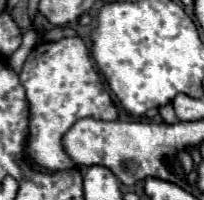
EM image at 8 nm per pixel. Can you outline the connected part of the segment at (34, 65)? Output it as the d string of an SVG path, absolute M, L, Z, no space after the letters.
M80 37L60 39L56 43L40 43L28 55L22 71L20 81L26 89L28 105L30 105L30 127L28 127L28 147L26 159L52 169L74 169L78 167L68 153L64 151L62 137L66 131L84 117L92 119L118 119L118 111L112 103L110 93L106 93L100 75L96 73L88 47Z

